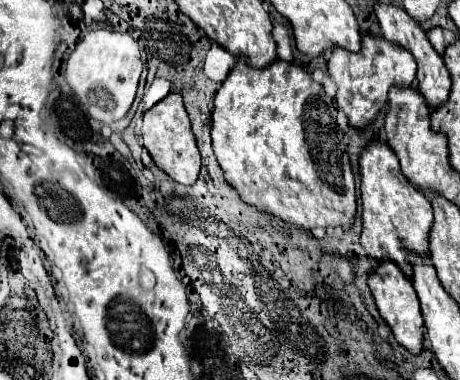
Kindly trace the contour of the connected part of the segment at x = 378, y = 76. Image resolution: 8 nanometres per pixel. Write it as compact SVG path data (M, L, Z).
M366 33L362 37L362 49L358 53L346 51L342 47L334 47L328 59L328 75L338 85L336 103L348 115L352 127L368 125L376 113L388 101L388 87L392 85L410 85L416 75L416 61L414 55L384 37L374 37Z

